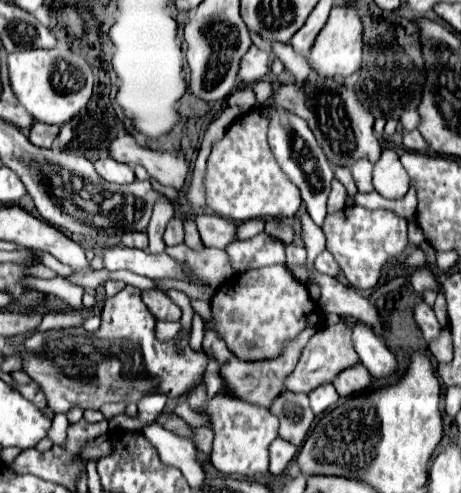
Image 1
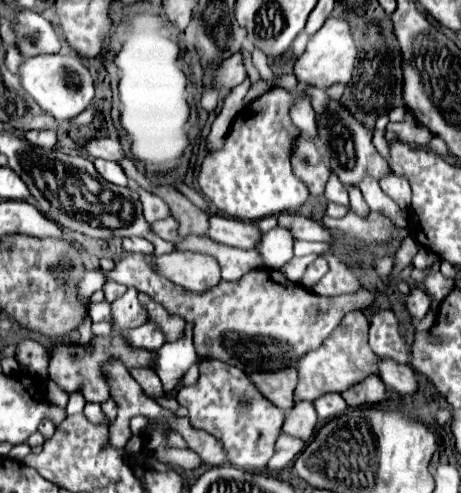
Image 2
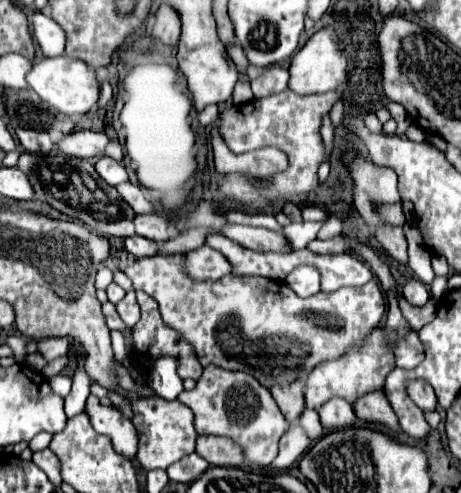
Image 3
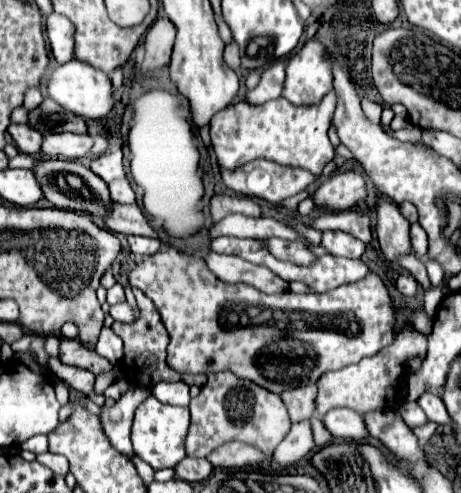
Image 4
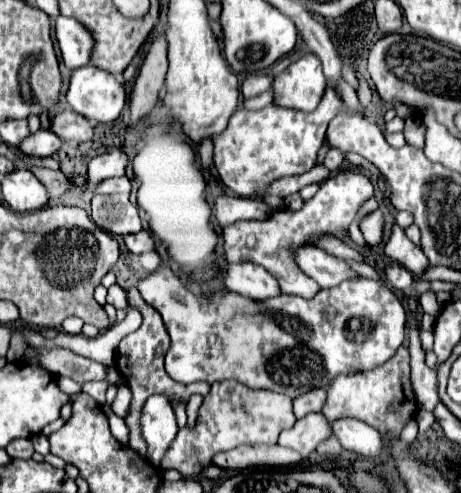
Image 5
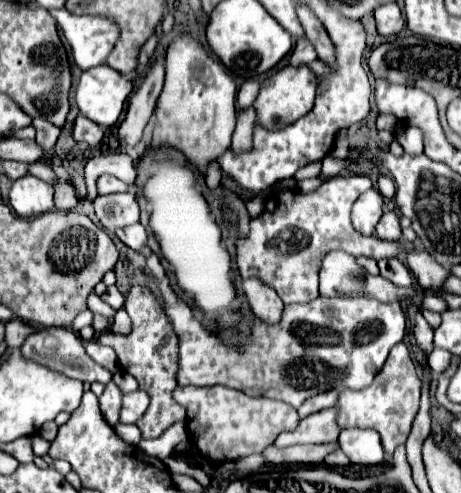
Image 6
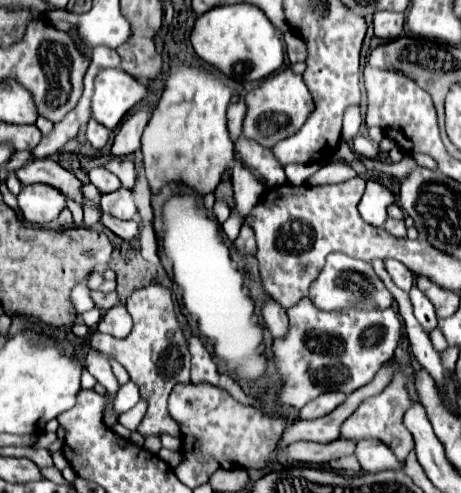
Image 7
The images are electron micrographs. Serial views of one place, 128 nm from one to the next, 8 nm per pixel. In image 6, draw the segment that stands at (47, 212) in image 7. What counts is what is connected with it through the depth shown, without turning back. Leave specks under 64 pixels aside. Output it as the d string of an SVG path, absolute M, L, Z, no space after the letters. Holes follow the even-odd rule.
M26 174L12 182L8 198L10 198L10 206L14 208L18 216L30 218L30 216L38 216L54 208L52 194L54 192L50 184L46 184L44 180L36 176Z

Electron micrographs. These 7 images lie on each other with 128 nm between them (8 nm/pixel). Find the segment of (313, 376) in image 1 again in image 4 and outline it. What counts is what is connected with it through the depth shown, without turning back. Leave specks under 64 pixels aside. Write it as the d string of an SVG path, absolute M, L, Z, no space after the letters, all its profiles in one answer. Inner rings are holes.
M402 324L400 330L394 332L394 342L380 350L370 358L362 358L358 364L350 364L336 372L326 372L318 380L318 396L316 396L316 412L324 416L330 408L346 406L356 410L358 414L366 414L370 410L386 408L396 398L396 384L404 380L404 364L412 356L426 356L426 336L414 330L408 324Z

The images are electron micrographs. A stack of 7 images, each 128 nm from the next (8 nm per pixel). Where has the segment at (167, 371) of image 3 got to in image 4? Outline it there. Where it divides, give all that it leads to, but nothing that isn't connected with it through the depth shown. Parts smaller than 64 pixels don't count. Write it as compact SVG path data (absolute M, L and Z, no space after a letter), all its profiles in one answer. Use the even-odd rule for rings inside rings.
M158 382L152 388L152 394L164 402L164 404L176 404L176 406L188 406L190 394L188 386L184 382Z

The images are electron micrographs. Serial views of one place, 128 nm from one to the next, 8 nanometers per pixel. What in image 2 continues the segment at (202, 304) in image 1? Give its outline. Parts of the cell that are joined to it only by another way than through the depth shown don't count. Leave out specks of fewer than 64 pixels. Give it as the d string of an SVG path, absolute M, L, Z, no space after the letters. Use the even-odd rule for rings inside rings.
M102 300L102 302L90 302L88 304L88 314L90 314L92 322L102 322L102 320L112 322L112 318L110 318L110 304L106 300Z

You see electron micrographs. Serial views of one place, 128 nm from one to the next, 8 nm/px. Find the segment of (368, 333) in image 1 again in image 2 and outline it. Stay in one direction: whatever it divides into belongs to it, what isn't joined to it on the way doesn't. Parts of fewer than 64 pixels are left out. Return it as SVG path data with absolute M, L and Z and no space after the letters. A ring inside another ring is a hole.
M380 358L378 372L388 390L396 390L402 394L416 392L416 376L408 364L398 364L392 358Z

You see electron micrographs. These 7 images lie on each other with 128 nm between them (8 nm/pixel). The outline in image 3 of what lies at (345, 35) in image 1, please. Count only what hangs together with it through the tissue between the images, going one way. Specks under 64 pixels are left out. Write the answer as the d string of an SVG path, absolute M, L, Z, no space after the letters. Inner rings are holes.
M322 28L316 32L302 50L298 50L290 62L290 82L288 86L296 94L318 94L318 92L328 92L328 90L338 90L344 80L346 80L346 66L348 58L344 54L344 44L336 36L334 30Z

